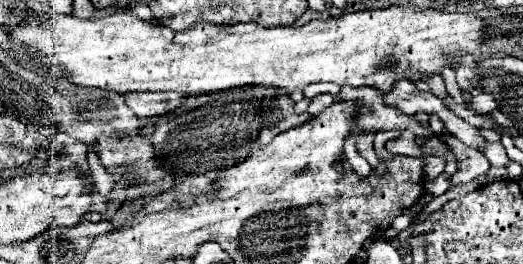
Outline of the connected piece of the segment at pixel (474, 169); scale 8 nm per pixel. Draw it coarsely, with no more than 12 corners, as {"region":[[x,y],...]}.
{"region":[[442,130],[438,138],[458,163],[451,186],[471,182],[488,172],[482,152],[467,147]]}

